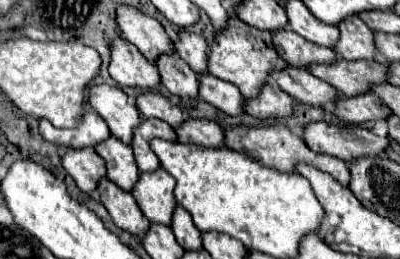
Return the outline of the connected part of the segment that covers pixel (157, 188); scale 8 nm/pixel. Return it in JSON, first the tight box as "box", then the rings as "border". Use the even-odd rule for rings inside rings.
{"box":[132,168,176,226],"border":[[[164,168],[140,174],[132,188],[132,196],[150,222],[170,226],[170,212],[174,212],[176,204],[172,194],[174,184],[176,180]]]}

